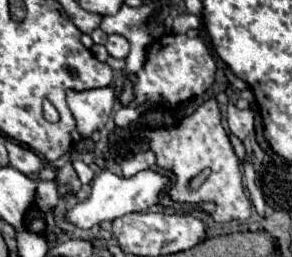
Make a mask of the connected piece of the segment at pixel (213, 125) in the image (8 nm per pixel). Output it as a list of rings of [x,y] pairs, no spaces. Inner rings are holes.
[[[215,98],[205,100],[193,114],[181,118],[175,126],[169,128],[145,128],[143,138],[149,142],[149,148],[153,150],[157,158],[157,166],[167,170],[173,178],[173,184],[169,186],[167,194],[173,202],[179,204],[215,204],[215,210],[211,212],[211,218],[219,224],[229,220],[247,220],[253,212],[251,200],[245,194],[245,188],[241,184],[241,164],[235,156],[229,136],[221,124],[221,110]],[[203,168],[211,168],[209,178],[201,184],[199,190],[191,192],[187,188],[189,180],[197,176]]]

